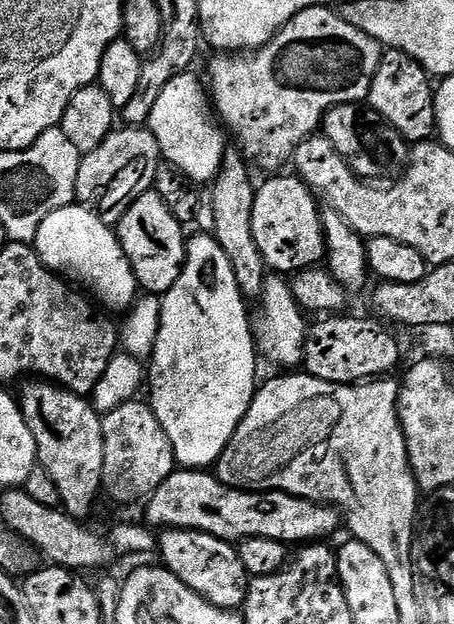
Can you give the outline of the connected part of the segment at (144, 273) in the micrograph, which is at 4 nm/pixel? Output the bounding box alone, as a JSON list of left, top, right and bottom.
[115,190,187,297]

